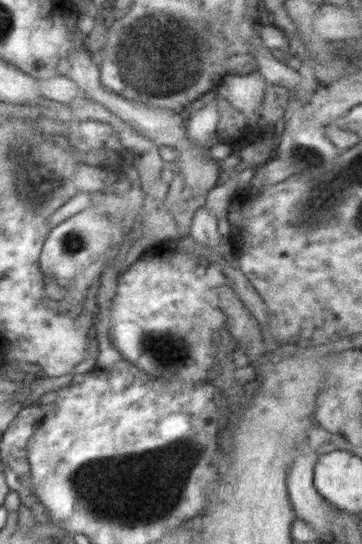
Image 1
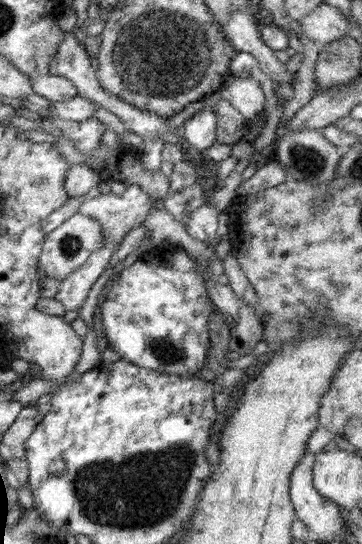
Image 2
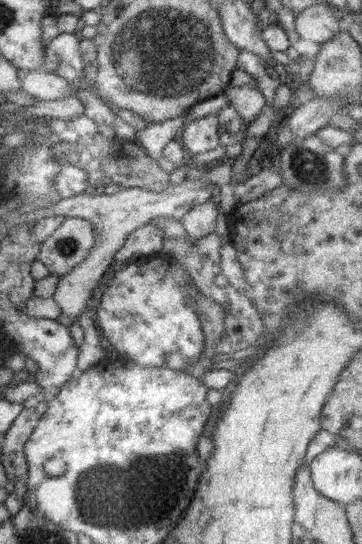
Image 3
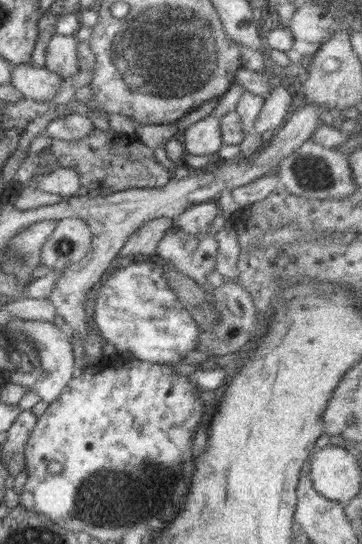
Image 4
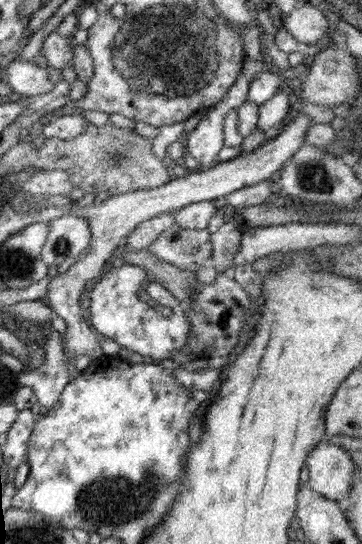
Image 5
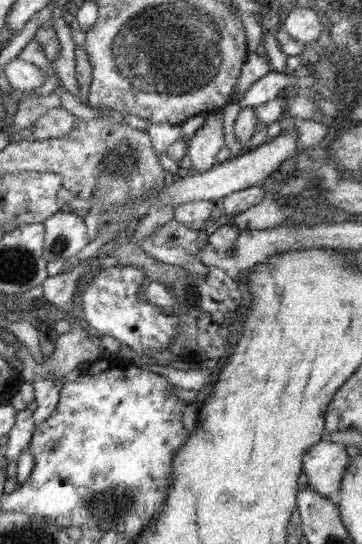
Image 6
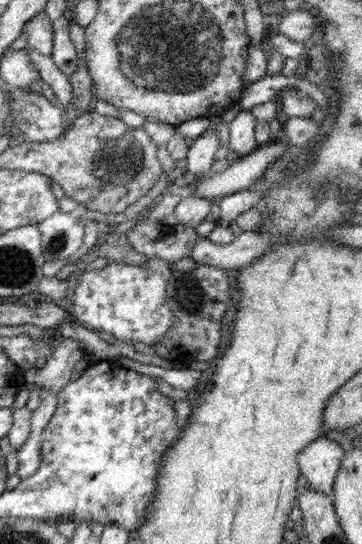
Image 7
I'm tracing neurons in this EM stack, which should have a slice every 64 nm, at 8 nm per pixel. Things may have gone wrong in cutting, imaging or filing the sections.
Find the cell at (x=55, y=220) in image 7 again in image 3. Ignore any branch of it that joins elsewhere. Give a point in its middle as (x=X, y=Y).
(x=71, y=244)

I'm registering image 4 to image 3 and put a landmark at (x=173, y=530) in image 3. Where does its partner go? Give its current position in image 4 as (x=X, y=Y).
(x=173, y=530)

